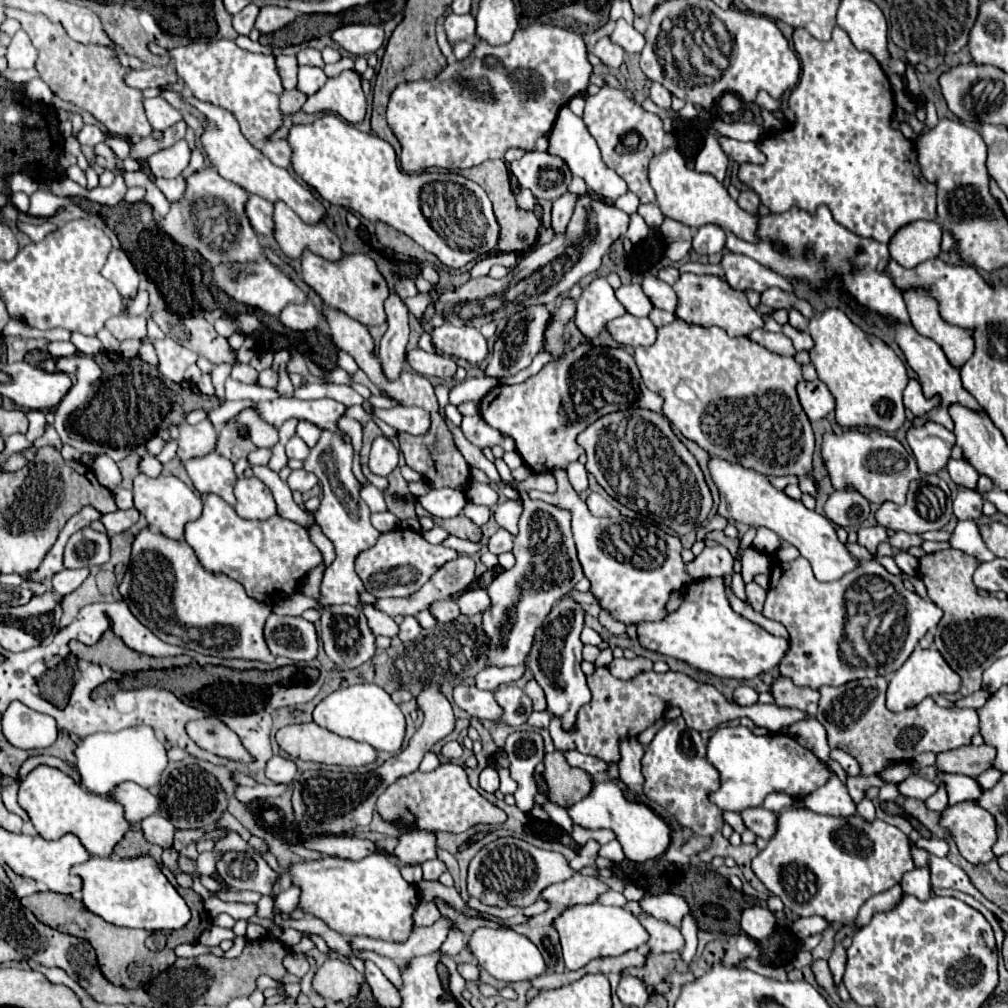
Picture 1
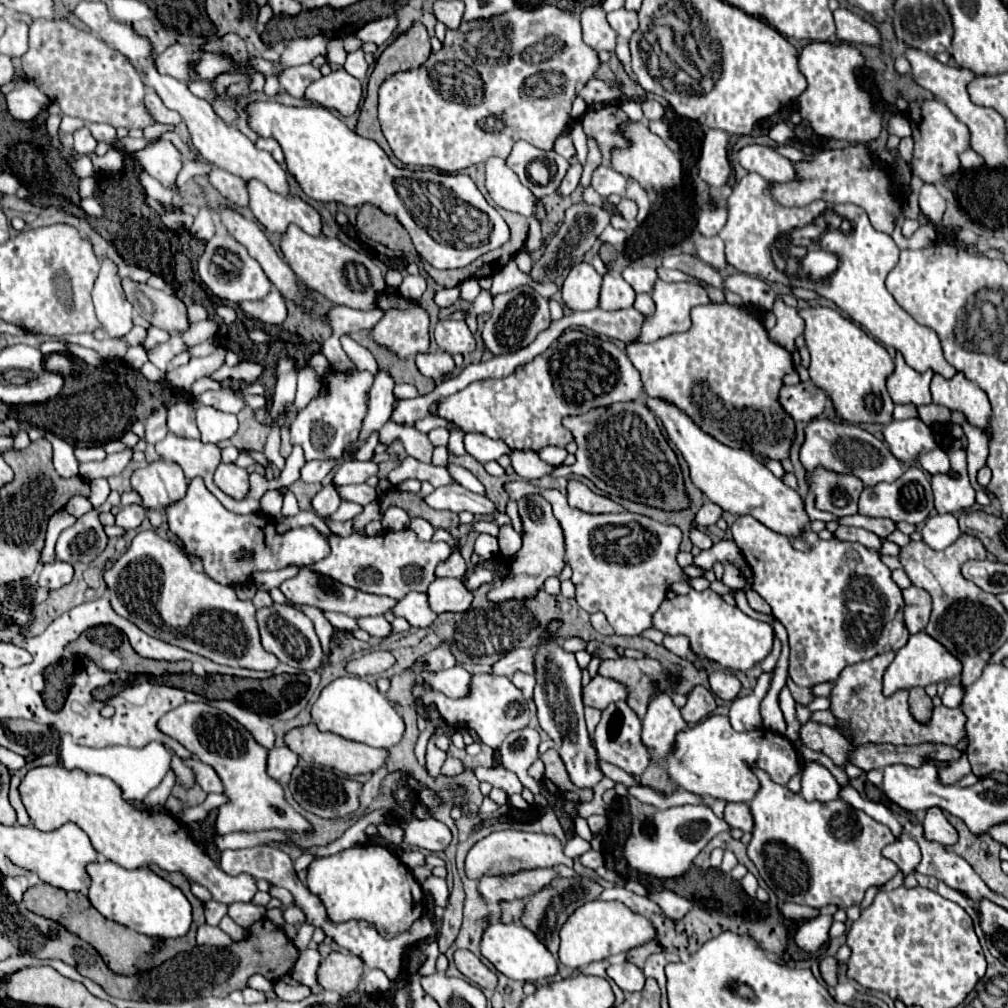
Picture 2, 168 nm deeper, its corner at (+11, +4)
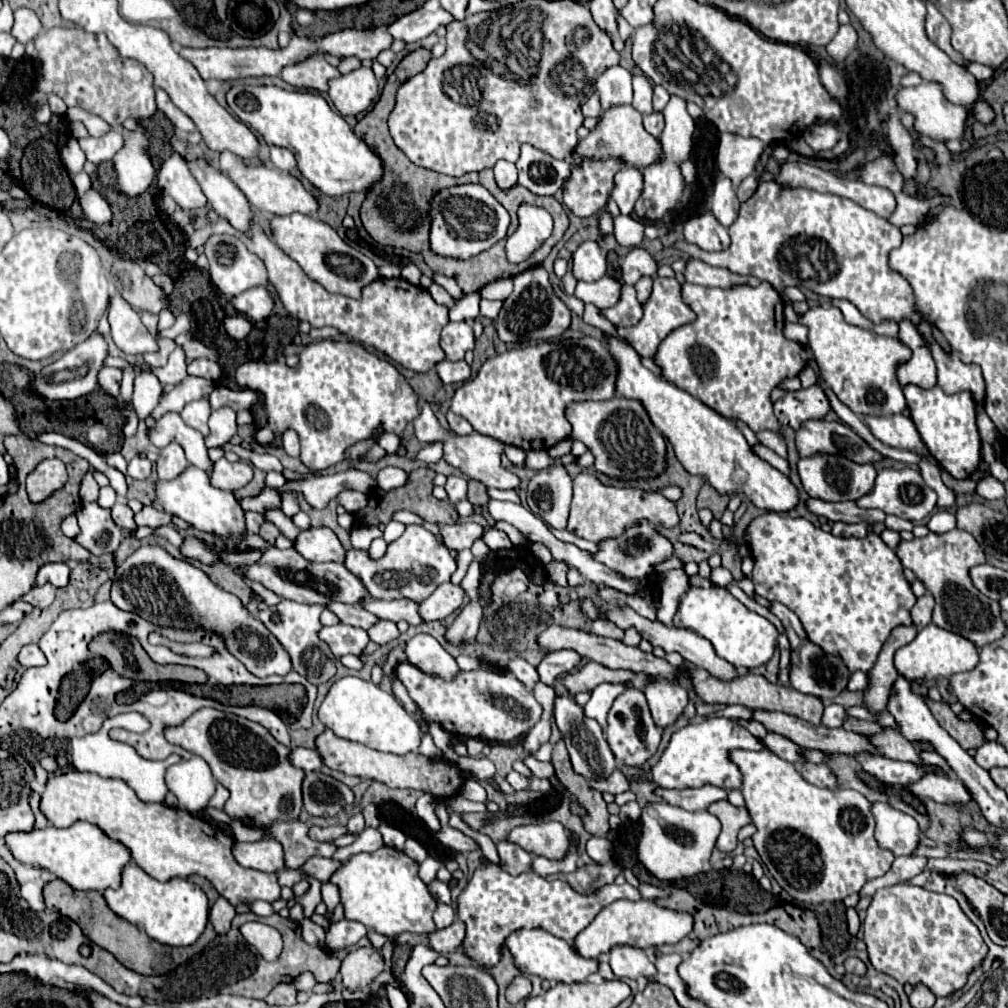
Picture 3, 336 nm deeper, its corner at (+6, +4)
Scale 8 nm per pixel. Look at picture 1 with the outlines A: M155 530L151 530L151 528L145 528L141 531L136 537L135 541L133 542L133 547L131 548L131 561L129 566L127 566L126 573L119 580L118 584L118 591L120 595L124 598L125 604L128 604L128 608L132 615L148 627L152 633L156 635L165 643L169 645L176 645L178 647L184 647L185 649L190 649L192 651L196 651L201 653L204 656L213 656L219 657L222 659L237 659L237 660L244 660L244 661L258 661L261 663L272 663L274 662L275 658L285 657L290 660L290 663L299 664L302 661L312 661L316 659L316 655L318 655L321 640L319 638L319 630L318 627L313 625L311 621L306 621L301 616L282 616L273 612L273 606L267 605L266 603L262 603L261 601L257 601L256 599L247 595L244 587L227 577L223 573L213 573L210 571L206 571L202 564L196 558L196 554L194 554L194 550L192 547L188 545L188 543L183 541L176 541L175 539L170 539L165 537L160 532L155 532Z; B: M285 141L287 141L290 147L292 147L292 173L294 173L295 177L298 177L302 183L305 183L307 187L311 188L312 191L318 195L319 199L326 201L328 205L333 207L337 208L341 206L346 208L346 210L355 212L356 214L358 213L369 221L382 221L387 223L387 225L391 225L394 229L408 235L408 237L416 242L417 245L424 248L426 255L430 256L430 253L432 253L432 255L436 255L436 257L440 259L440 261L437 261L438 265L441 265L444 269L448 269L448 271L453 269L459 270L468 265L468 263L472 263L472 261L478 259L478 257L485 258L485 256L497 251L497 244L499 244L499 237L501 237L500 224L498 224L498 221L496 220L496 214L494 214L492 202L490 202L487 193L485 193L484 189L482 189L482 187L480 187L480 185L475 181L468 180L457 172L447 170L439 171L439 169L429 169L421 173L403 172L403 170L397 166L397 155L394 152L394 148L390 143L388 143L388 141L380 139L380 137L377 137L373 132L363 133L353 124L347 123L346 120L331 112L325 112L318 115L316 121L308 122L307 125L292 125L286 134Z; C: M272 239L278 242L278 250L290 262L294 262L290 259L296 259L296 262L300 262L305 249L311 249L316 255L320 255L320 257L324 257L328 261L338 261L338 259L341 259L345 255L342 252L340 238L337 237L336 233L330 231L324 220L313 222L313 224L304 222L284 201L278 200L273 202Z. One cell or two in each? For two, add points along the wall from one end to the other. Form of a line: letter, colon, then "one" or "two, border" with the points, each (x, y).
A: two, border (272, 611), (265, 620), (262, 632), (267, 647), (274, 658)
B: one
C: one

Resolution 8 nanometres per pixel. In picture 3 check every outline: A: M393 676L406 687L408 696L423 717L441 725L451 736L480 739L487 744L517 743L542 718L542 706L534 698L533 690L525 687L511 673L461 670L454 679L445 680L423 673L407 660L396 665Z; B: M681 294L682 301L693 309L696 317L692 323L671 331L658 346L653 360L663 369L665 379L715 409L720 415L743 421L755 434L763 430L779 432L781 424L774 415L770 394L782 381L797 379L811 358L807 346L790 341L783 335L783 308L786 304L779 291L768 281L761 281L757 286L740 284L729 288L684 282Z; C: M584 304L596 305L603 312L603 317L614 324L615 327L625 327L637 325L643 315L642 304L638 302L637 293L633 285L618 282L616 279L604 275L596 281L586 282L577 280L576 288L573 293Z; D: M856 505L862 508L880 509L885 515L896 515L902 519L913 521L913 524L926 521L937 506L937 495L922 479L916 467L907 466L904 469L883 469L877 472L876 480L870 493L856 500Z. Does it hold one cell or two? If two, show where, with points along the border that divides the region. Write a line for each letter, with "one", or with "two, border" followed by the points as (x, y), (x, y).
A: one
B: one
C: two, border (622, 283), (618, 299), (612, 306), (602, 311)
D: one

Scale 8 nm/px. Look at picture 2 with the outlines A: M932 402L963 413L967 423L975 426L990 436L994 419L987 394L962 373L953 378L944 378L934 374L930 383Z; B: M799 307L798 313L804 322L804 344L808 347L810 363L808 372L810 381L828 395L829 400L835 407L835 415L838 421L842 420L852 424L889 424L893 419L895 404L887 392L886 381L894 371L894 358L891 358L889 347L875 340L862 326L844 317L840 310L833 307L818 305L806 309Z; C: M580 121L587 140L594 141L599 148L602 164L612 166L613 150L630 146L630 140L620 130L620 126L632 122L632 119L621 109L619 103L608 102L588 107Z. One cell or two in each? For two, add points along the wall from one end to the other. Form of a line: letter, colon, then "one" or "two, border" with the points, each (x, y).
A: one
B: one
C: one

